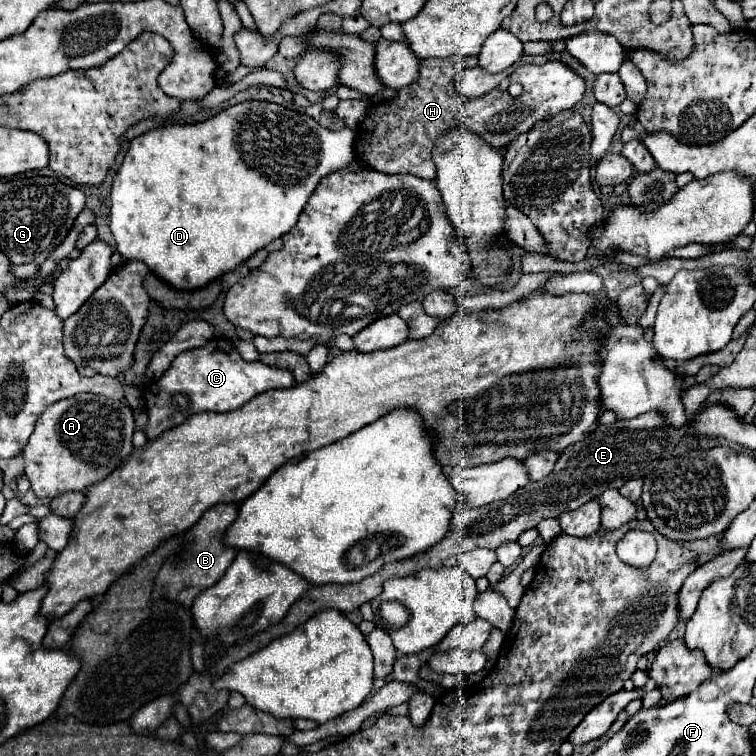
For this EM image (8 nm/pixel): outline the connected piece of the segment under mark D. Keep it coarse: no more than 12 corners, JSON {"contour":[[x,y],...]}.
{"contour":[[256,100],[130,140],[122,258],[180,290],[296,226],[354,160]]}

